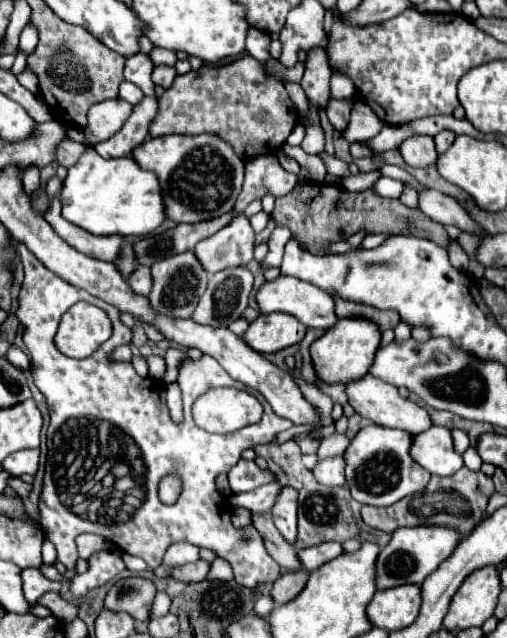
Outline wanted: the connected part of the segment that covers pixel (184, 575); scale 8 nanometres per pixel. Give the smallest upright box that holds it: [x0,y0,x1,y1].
[171,561,209,583]

